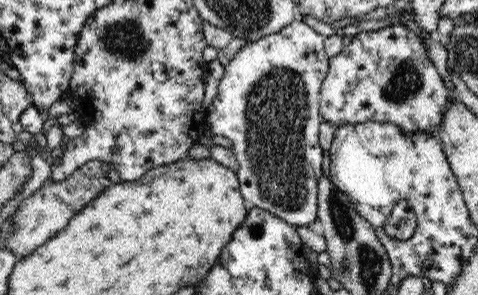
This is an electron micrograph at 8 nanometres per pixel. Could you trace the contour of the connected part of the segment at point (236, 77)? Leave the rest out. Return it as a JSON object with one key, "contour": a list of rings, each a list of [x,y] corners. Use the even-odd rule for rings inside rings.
{"contour":[[[298,19],[278,33],[256,42],[246,43],[233,60],[224,67],[218,95],[207,108],[205,122],[213,134],[226,136],[232,142],[237,158],[239,189],[246,206],[263,208],[288,224],[310,226],[318,215],[318,177],[324,158],[319,143],[322,117],[318,112],[321,86],[329,71],[329,54],[325,51],[325,37]]]}

